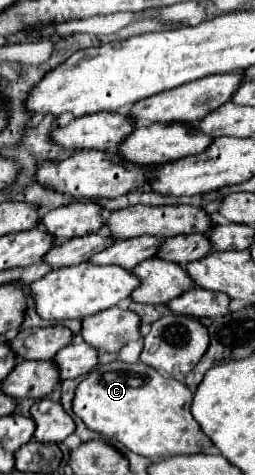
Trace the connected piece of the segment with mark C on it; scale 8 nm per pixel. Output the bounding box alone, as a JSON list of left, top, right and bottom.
[72,361,212,459]

